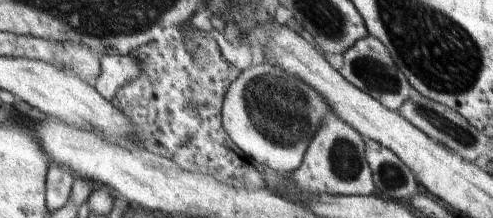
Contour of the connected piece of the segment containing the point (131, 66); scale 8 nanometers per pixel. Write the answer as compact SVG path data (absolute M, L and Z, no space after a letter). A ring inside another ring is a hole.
M105 54L100 61L101 76L94 86L110 101L121 86L140 76L140 67L132 54L126 56Z

